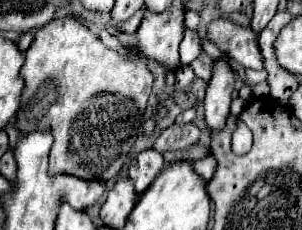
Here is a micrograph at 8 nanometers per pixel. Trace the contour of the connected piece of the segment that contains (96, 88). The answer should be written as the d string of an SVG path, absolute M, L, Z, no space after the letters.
M64 18L64 20L54 20L54 22L46 24L44 28L40 28L36 32L36 38L34 38L34 42L30 44L30 48L26 52L26 60L24 60L24 66L20 70L20 78L24 80L24 90L22 90L22 98L20 98L20 108L16 112L16 130L20 134L28 134L28 130L34 130L34 128L40 128L40 130L50 128L52 130L54 144L52 144L52 150L50 150L50 174L54 174L54 176L70 174L70 176L76 176L76 178L82 178L82 180L110 180L110 178L114 178L120 172L128 150L136 142L140 124L144 120L142 116L144 116L144 110L146 110L146 102L152 94L152 74L148 72L146 64L140 58L130 60L130 58L120 56L118 52L106 48L100 40L96 40L96 36L84 24L80 24L72 18Z

